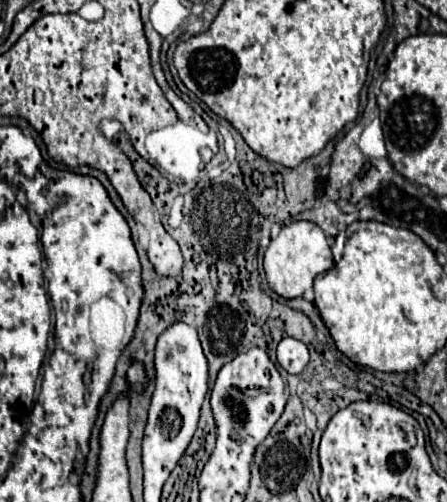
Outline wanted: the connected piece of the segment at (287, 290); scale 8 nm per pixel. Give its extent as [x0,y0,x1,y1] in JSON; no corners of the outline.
[265,221,333,299]

